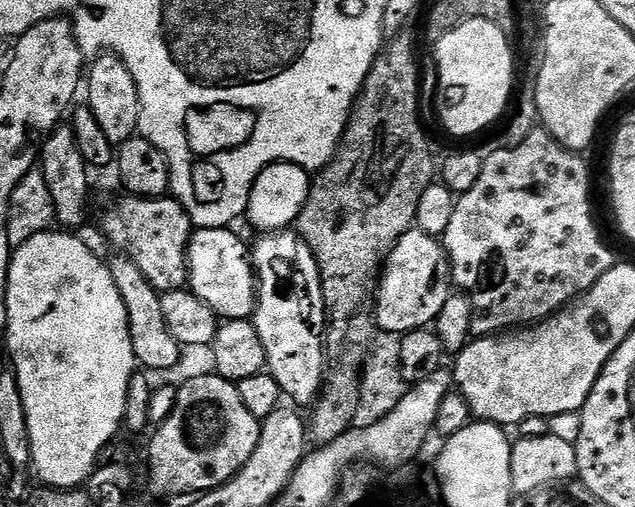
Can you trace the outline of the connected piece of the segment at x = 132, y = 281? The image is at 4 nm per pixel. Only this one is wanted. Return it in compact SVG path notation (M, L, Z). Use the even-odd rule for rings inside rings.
M115 254L112 257L112 260L109 260L109 267L113 274L113 282L117 282L117 290L125 302L125 310L129 318L129 334L133 342L133 354L136 361L142 367L144 364L148 368L146 369L148 373L167 372L170 368L177 367L179 359L185 355L185 352L177 342L177 338L169 334L169 326L165 326L165 318L161 315L160 293L156 292L145 278L145 274L137 270L137 266L128 256Z

